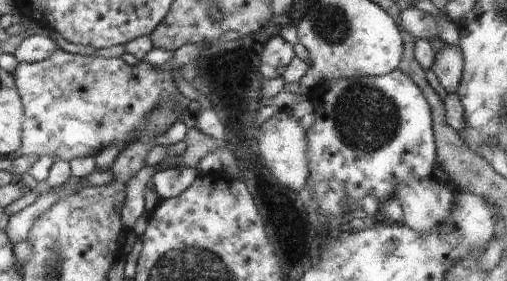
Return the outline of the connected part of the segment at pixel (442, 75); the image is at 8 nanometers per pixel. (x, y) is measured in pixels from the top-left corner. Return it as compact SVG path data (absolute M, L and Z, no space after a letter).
M444 43L435 53L432 71L448 94L457 94L464 68L463 60L461 48L457 44Z

